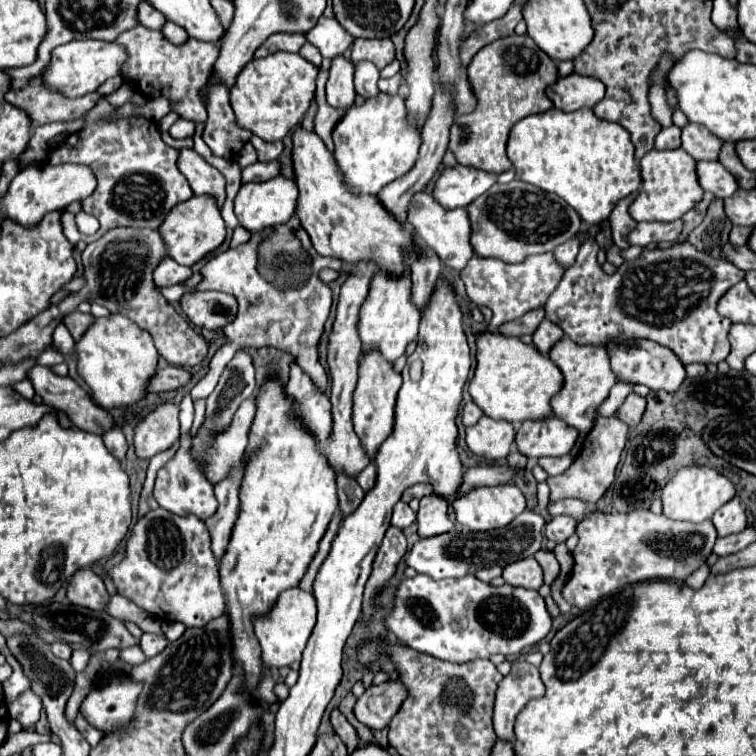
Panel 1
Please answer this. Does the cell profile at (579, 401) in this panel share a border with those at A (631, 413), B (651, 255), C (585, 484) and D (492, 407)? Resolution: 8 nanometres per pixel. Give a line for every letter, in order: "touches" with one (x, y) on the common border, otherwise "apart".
A: apart
B: touches (584, 344)
C: touches (592, 426)
D: touches (563, 381)

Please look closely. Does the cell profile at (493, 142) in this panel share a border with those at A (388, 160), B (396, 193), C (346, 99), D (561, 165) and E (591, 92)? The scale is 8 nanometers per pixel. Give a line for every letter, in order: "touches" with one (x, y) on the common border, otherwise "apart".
A: apart
B: touches (449, 131)
C: apart
D: touches (513, 125)
E: touches (547, 95)

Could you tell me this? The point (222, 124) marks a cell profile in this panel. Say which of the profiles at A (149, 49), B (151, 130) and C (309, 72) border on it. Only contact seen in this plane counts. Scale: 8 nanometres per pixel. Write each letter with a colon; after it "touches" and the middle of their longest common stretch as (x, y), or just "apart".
A: touches (206, 112)
B: apart
C: touches (235, 115)

